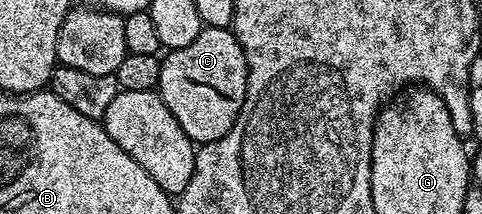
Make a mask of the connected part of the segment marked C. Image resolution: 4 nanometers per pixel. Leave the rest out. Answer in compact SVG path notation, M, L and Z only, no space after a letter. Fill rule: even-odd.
M204 27L182 49L168 51L160 59L160 86L162 101L178 117L178 125L192 142L203 145L218 141L230 133L246 101L248 62L236 35L227 27Z

